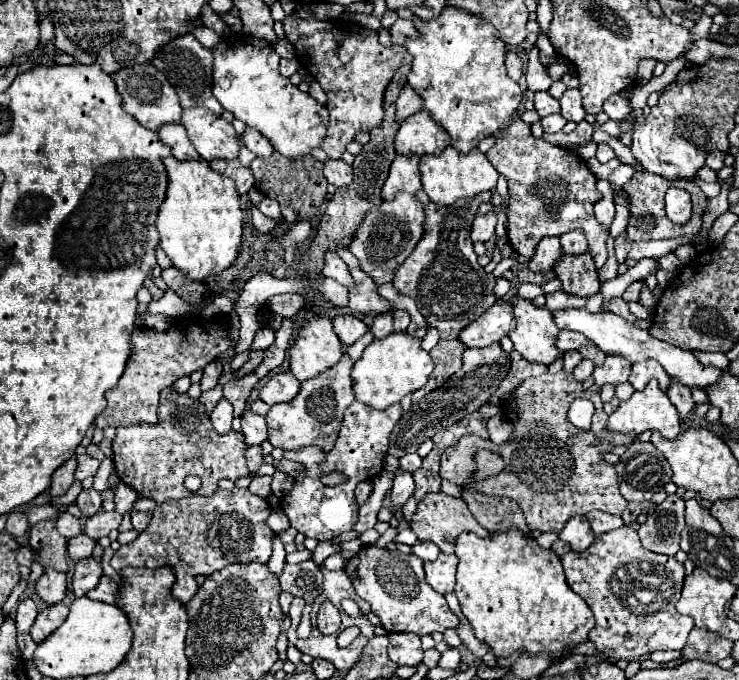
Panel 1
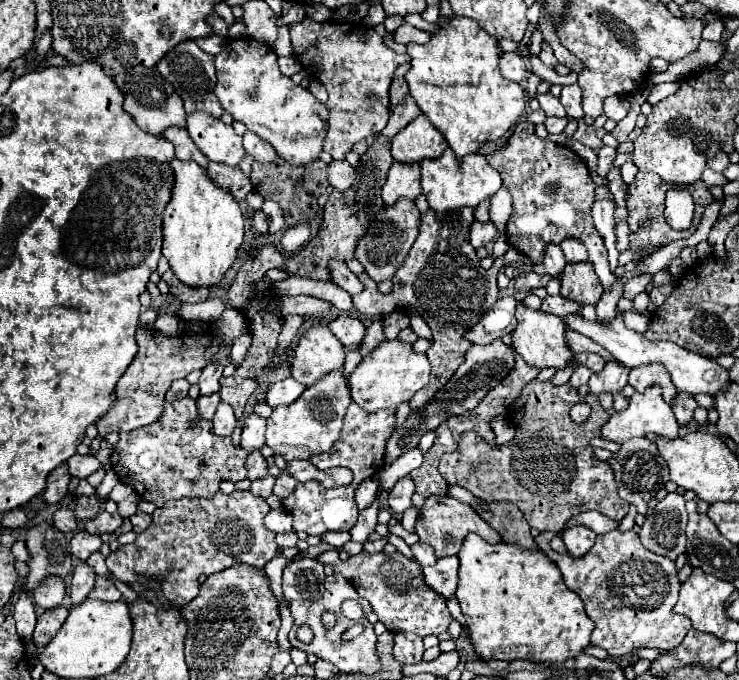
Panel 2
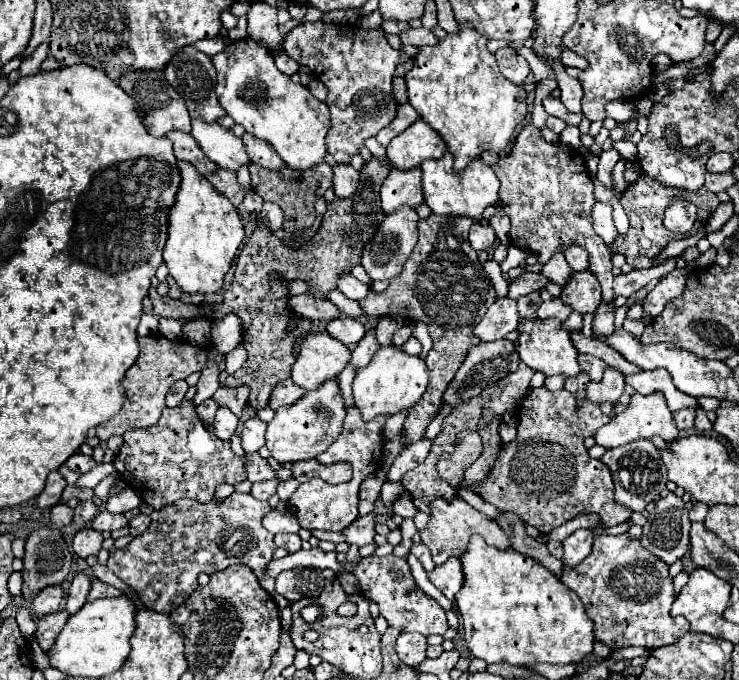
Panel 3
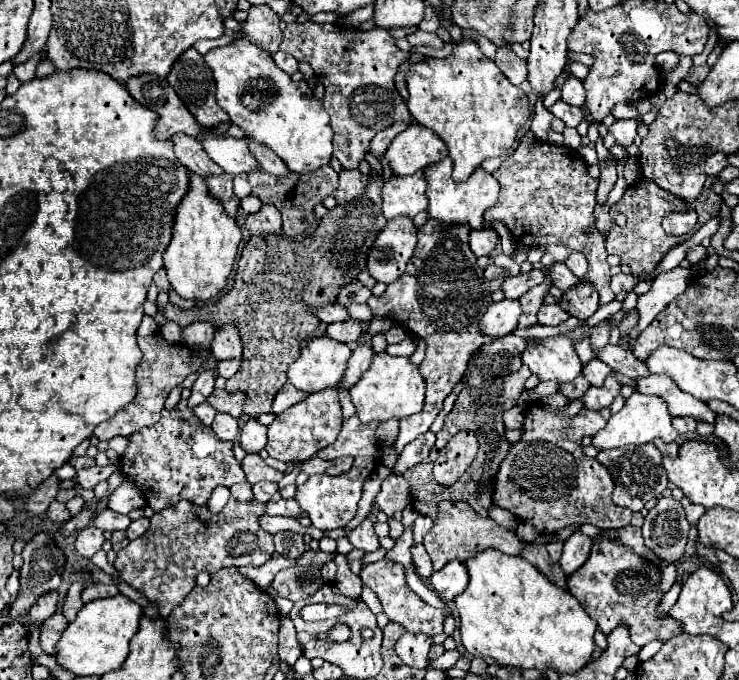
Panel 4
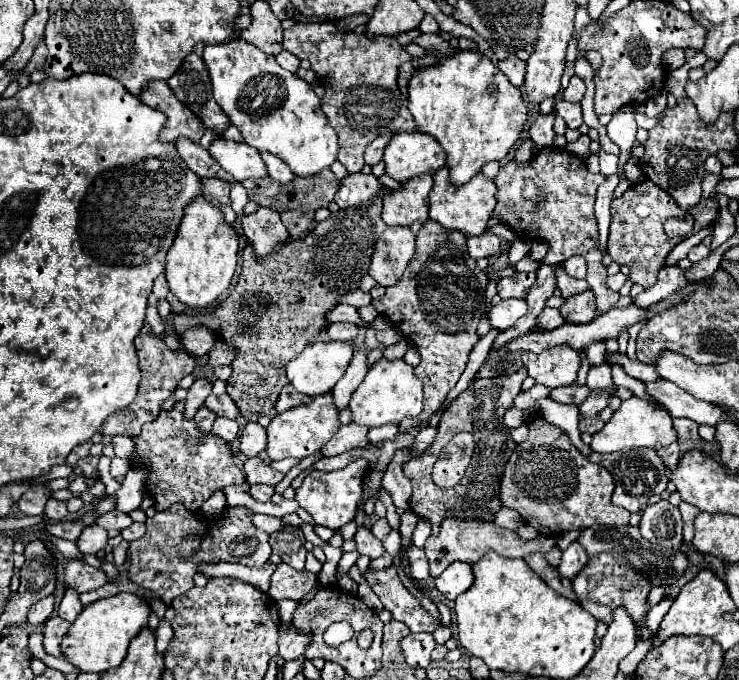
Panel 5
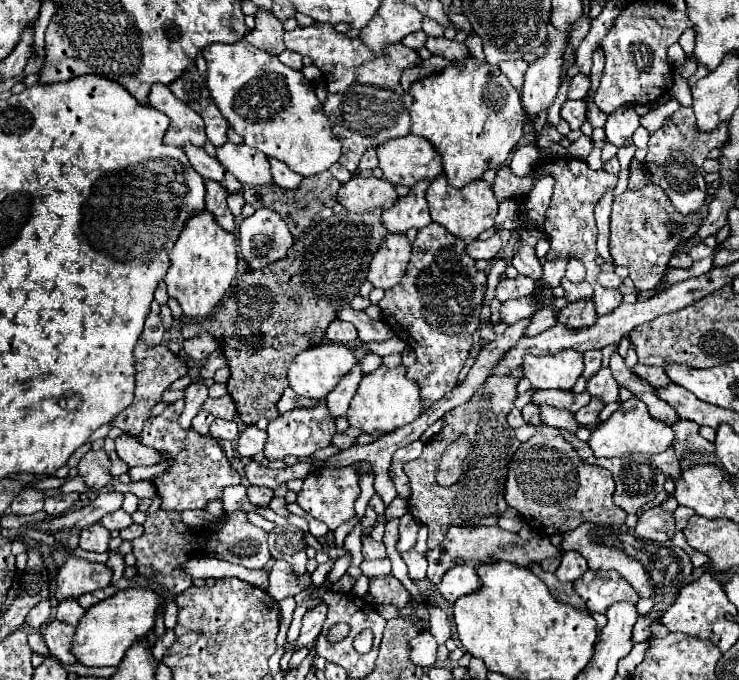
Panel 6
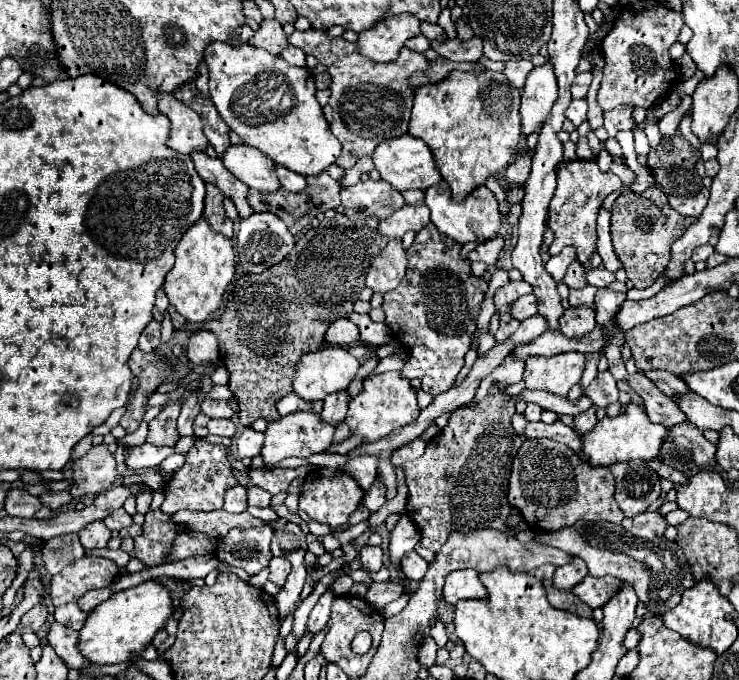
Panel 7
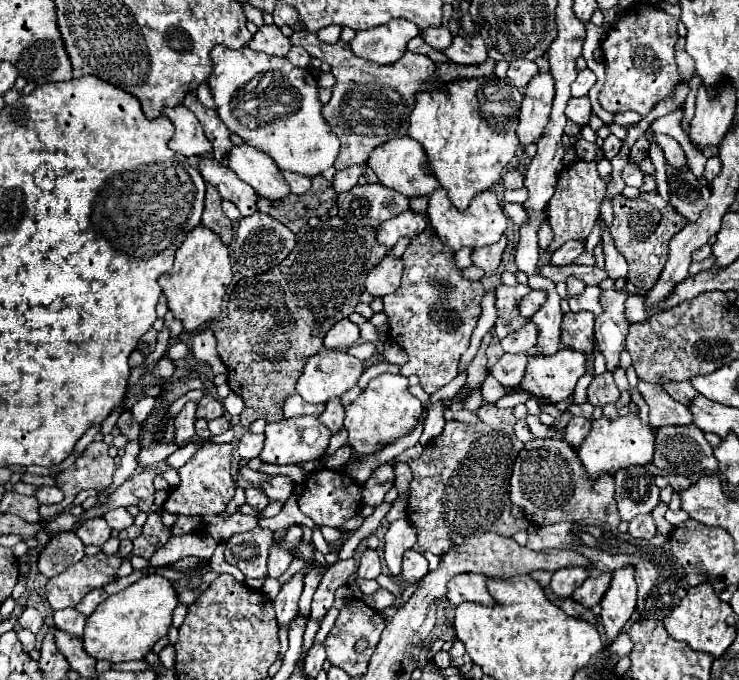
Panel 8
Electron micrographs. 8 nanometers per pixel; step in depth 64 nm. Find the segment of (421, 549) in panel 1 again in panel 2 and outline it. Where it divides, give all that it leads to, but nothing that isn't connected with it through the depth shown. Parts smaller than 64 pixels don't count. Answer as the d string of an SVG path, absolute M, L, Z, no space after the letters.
M418 542L412 546L412 554L414 558L422 564L422 566L432 566L436 564L436 554L434 554L434 548L424 544L424 542Z

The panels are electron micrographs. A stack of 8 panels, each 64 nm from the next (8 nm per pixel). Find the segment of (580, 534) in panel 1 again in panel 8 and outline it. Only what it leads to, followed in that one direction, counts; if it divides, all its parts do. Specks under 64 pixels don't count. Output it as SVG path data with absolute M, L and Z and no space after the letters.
M562 568L552 574L550 588L556 596L572 596L572 592L590 576L584 568Z

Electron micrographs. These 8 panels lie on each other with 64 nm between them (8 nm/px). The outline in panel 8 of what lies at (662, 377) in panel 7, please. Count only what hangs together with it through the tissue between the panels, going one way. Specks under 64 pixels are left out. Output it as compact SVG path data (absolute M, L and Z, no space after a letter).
M662 380L662 388L680 404L688 406L688 400L692 400L698 392L692 388L690 382L668 382L668 380Z

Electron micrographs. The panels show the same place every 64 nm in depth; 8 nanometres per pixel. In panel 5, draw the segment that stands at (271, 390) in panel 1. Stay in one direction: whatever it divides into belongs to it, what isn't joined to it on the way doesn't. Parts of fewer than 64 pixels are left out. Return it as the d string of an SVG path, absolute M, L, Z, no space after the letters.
M290 384L288 386L284 386L282 388L282 392L280 392L280 396L278 396L278 402L276 402L276 412L284 412L284 410L288 410L288 408L294 408L294 406L300 406L300 404L308 404L308 400L310 400L310 396L304 396L304 394L300 394L300 392L296 392Z

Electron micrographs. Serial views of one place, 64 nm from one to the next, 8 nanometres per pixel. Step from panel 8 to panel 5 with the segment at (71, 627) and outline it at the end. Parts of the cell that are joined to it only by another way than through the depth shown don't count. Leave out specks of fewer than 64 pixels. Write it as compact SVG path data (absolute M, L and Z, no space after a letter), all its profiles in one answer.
M68 588L66 594L64 594L64 598L62 598L62 602L60 602L58 616L64 618L64 620L68 620L68 622L74 622L76 616L80 614L80 610L82 610L82 604L78 600L78 592L74 588Z

